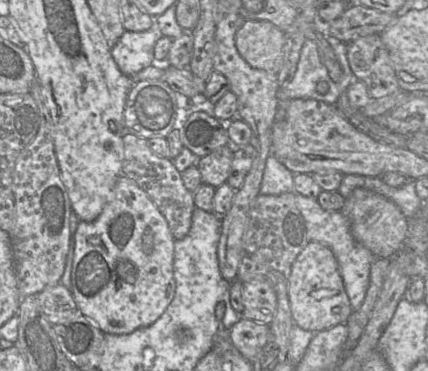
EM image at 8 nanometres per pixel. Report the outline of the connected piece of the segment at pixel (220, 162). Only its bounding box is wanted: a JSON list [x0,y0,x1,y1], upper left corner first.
[197,144,233,188]

